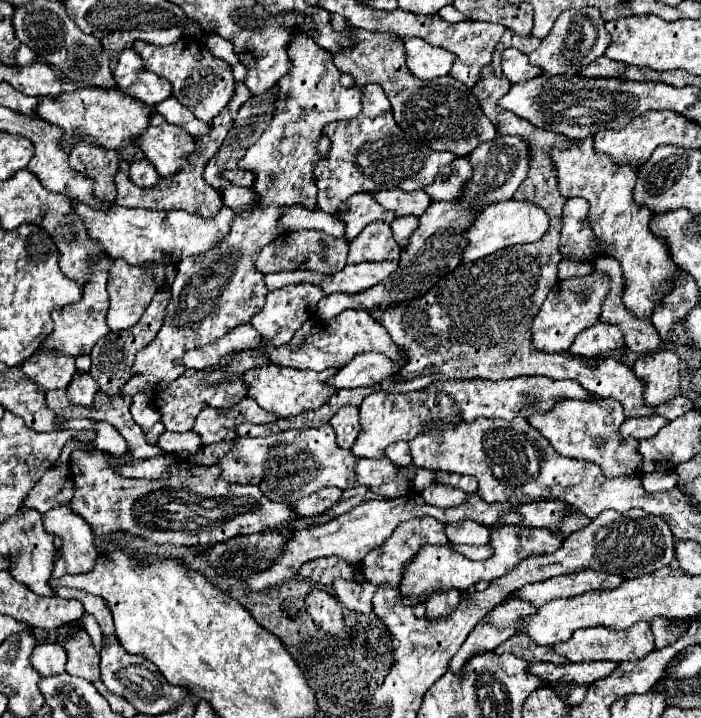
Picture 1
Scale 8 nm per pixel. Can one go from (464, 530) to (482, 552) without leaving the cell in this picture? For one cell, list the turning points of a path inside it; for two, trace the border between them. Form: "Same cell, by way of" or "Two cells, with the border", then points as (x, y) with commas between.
Two cells, with the border (448, 542), (476, 546), (488, 545)

